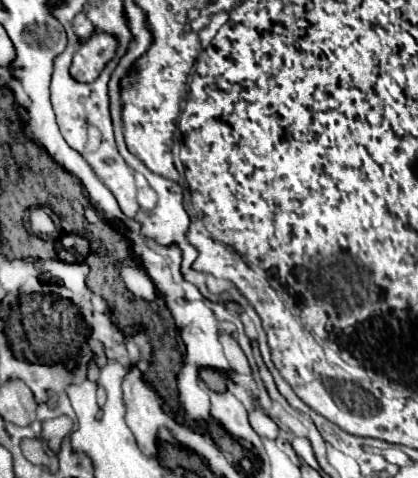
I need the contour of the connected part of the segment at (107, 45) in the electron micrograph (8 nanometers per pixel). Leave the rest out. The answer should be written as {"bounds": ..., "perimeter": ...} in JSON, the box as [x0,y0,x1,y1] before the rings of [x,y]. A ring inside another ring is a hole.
{"bounds":[71,33,117,83],"perimeter":[[[95,33],[87,43],[79,47],[79,51],[73,55],[71,63],[71,77],[81,83],[91,83],[99,77],[107,61],[113,59],[117,49],[115,37],[107,37],[107,33]]]}

